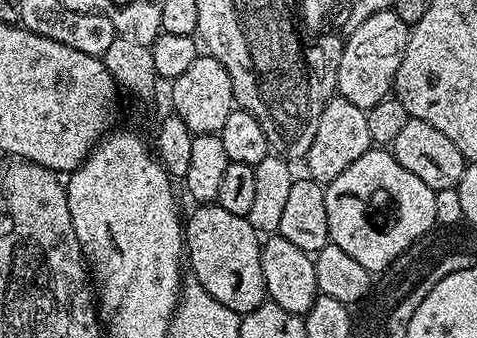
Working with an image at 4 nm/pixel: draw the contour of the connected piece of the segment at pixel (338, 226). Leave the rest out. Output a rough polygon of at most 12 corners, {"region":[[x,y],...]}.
{"region":[[387,149],[325,187],[330,242],[383,273],[436,226]]}

